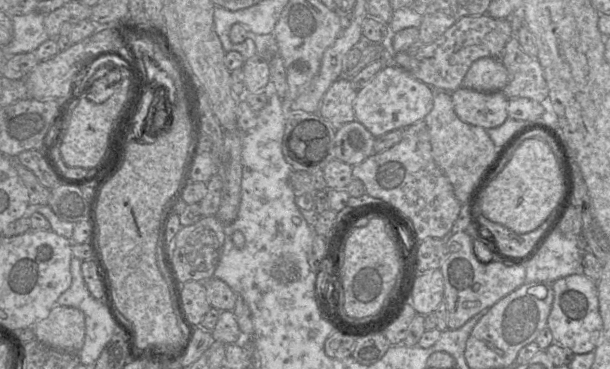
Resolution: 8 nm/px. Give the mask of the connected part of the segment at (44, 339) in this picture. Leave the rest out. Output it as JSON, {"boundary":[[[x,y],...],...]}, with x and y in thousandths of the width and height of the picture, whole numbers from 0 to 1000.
{"boundary":[[[90,827],[79,859],[54,883],[59,919],[89,946],[130,954],[141,902],[138,848],[121,832]]]}

